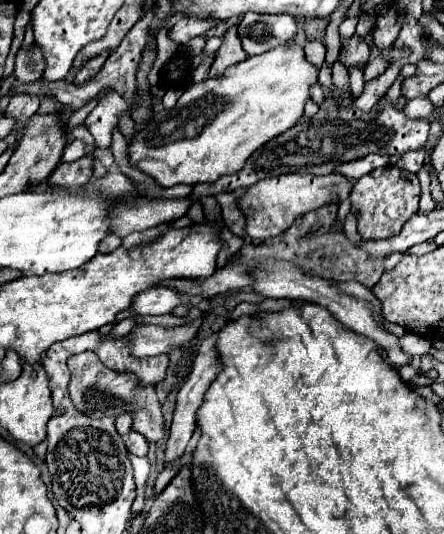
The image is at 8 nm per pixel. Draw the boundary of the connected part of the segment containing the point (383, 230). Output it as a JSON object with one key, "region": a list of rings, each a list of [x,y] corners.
{"region":[[[380,167],[370,171],[368,175],[360,177],[350,193],[352,199],[352,209],[358,209],[358,233],[364,239],[386,239],[388,235],[396,235],[400,227],[418,211],[418,201],[420,201],[420,181],[414,173],[402,171],[398,167]]]}

